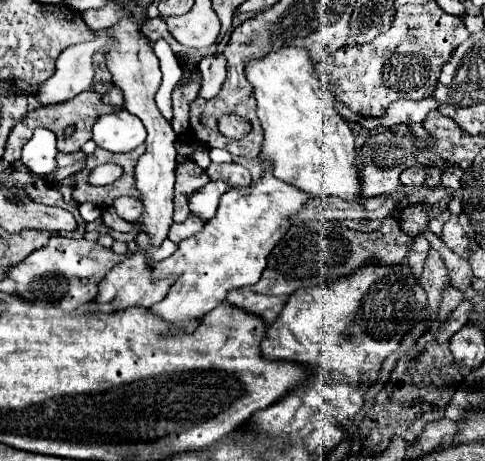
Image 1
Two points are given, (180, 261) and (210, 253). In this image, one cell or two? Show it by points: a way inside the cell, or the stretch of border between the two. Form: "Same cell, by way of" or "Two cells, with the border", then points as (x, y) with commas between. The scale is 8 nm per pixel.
Same cell, by way of (181, 263)

